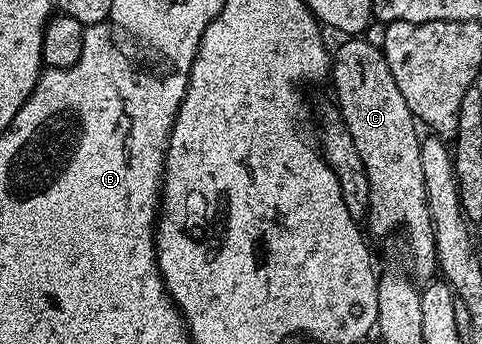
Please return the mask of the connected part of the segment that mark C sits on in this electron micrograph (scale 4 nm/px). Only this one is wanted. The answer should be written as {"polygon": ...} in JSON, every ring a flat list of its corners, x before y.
{"polygon":[[349,36,337,51,332,51,335,106,347,132,351,132,351,140,355,140,359,160,363,160,367,172,367,184,371,188,368,233,385,238,396,230,405,230,412,277,425,284,438,273,438,269,435,228,431,222,423,163,419,157,422,135,417,134,418,123,411,108,407,108,407,100,403,100,403,92,399,92,399,84,395,84,395,76,391,76,391,68,387,68,384,49,365,40,361,36]]}

